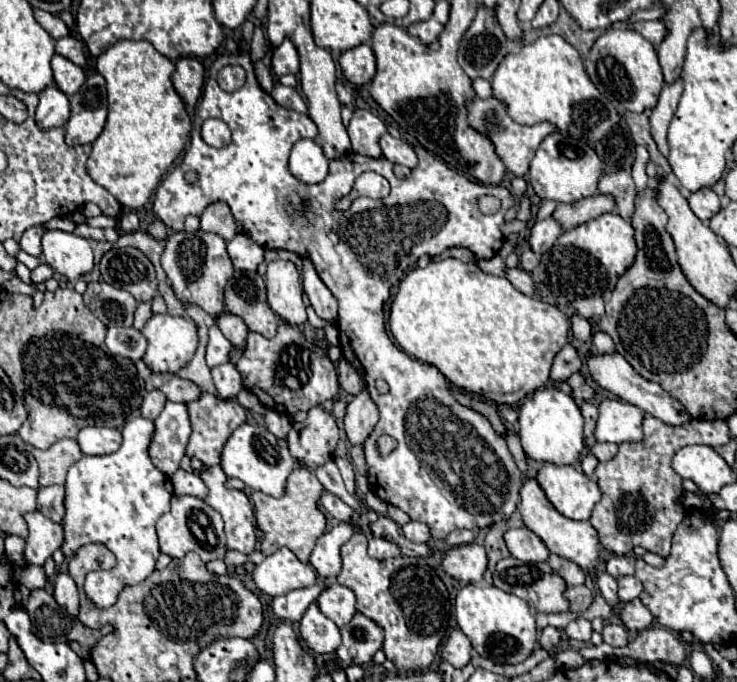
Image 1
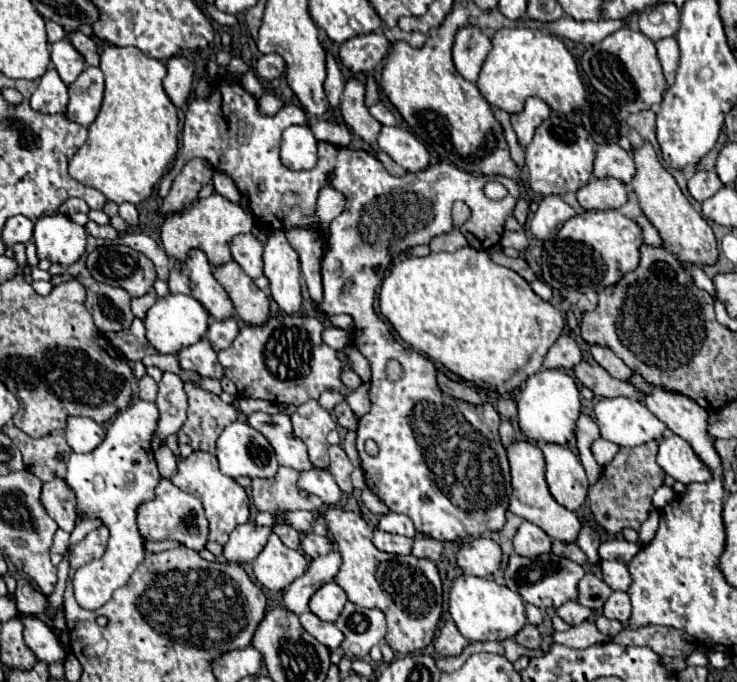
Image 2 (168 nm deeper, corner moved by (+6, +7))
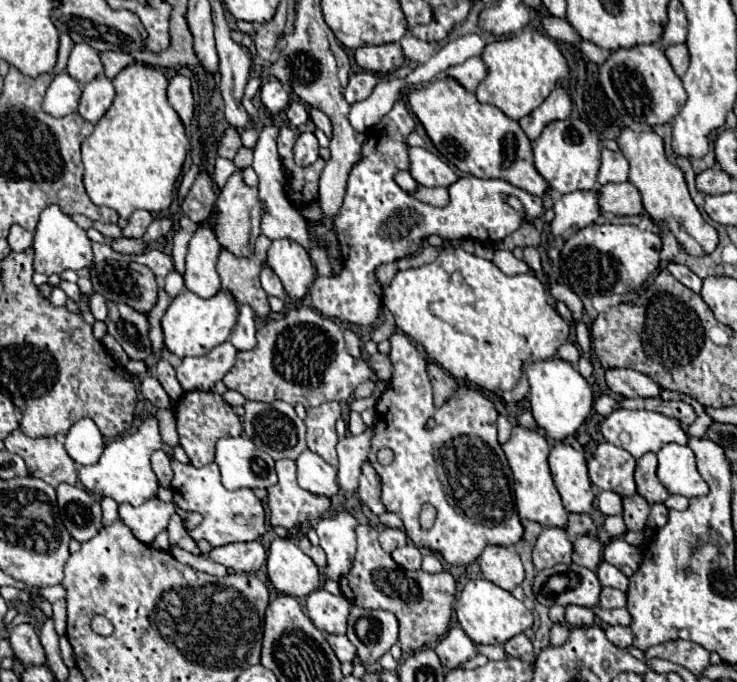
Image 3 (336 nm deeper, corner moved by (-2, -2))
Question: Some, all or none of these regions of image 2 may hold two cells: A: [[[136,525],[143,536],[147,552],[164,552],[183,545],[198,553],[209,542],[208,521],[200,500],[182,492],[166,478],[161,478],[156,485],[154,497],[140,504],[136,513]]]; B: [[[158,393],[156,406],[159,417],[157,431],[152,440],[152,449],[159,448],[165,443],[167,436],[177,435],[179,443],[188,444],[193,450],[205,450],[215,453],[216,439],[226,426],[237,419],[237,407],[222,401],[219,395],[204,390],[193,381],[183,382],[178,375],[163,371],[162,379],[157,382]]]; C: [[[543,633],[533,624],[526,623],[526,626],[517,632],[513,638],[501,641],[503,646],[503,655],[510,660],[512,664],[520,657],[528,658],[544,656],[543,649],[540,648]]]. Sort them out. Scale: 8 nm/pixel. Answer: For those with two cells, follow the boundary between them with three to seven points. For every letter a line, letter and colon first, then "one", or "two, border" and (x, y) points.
A: two, border (144, 541), (176, 539), (181, 544)
B: two, border (185, 383), (182, 386), (187, 402), (186, 417), (176, 432), (177, 434)
C: two, border (513, 637), (519, 645), (527, 648), (539, 648)

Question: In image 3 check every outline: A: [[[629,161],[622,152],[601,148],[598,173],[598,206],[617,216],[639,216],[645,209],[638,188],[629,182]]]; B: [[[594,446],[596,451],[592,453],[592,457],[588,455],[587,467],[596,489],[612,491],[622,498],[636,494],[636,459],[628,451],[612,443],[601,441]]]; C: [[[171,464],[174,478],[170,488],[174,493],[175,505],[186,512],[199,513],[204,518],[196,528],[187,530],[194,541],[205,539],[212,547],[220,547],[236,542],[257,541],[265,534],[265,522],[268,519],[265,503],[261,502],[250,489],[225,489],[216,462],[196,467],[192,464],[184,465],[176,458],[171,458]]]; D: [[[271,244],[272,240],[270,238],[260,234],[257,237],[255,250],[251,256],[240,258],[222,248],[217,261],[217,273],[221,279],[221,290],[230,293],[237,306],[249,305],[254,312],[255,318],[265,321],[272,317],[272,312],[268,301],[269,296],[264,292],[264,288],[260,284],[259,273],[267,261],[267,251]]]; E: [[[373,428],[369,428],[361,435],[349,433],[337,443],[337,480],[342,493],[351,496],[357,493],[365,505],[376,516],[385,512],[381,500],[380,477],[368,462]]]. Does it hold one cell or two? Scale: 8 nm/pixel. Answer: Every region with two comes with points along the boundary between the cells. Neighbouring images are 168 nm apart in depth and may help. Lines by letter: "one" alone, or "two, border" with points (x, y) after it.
A: two, border (628, 181), (610, 181), (598, 186)
B: one
C: one
D: one
E: two, border (367, 462), (365, 461), (360, 467), (357, 492)

